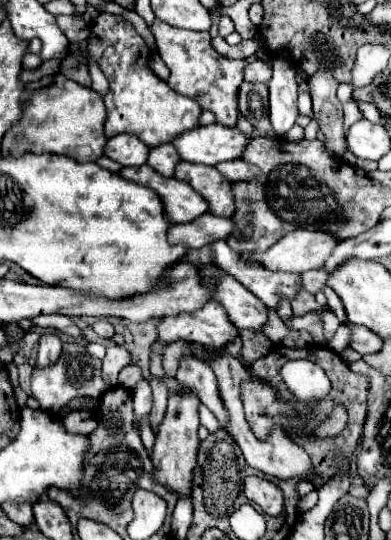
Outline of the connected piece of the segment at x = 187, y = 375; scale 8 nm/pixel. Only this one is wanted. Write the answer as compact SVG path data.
M187 356L181 360L177 380L181 386L187 386L191 392L195 392L199 396L201 404L205 404L215 414L221 430L231 434L229 432L229 414L219 398L219 386L217 386L217 378L215 378L213 370L207 368L205 362Z

